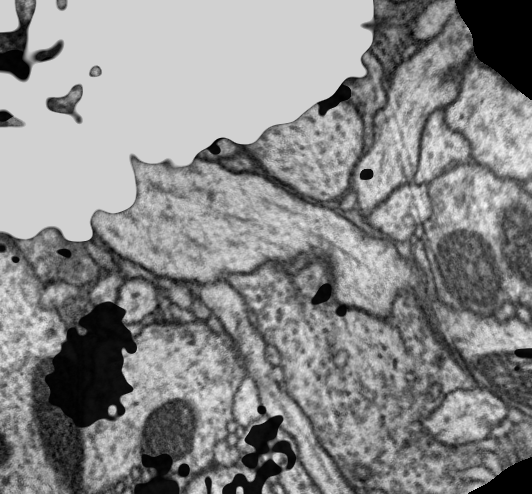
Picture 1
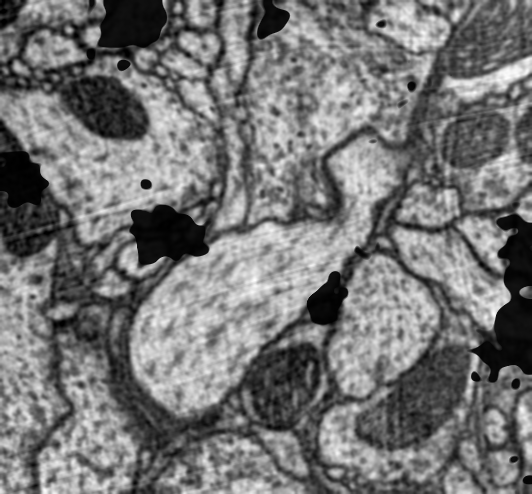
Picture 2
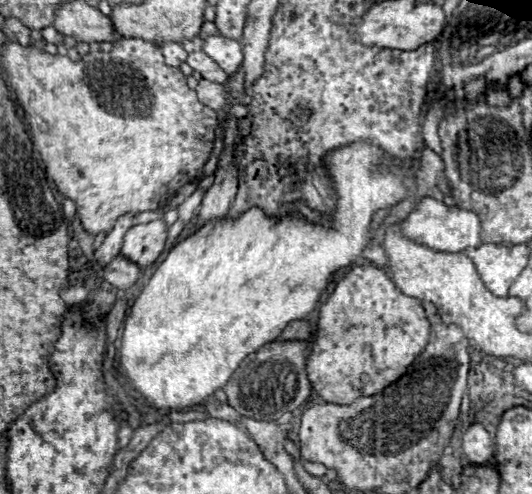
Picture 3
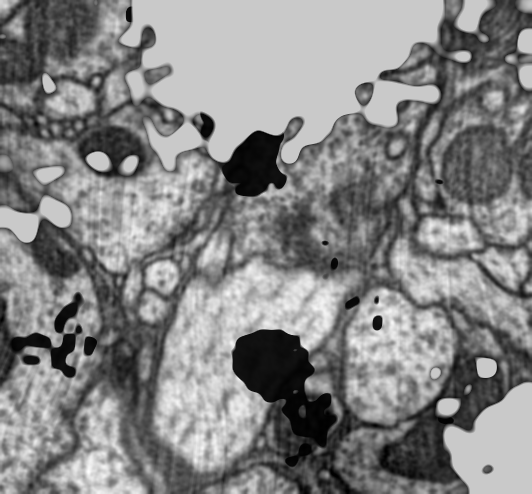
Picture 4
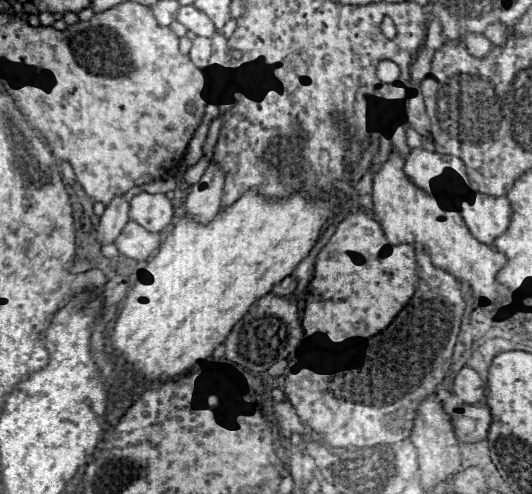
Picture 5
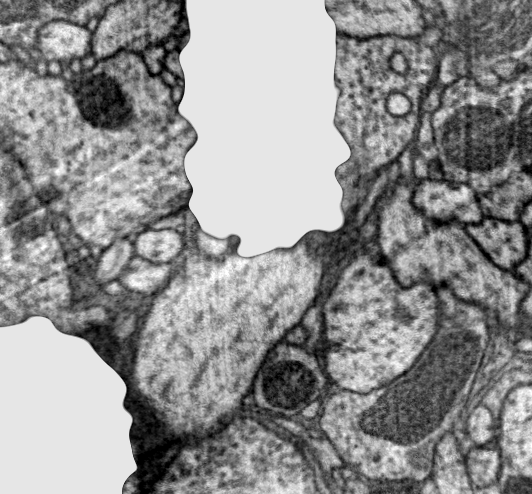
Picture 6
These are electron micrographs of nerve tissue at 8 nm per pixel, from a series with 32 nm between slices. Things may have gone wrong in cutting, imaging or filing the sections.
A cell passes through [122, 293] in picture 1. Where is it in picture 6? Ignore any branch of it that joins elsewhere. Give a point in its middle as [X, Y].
[162, 246]

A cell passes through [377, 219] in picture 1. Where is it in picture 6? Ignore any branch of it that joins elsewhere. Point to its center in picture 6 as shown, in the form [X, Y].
[441, 200]

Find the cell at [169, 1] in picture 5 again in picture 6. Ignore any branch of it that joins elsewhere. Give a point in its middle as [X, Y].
[155, 57]

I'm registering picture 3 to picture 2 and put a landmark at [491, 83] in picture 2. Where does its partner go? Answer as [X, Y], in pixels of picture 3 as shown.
[489, 77]

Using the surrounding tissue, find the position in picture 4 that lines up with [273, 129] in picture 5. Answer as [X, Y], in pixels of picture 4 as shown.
[279, 209]

